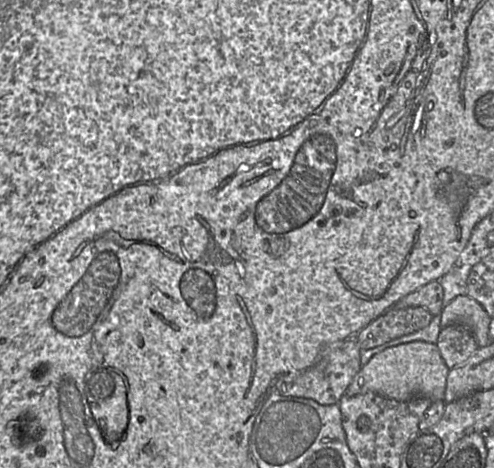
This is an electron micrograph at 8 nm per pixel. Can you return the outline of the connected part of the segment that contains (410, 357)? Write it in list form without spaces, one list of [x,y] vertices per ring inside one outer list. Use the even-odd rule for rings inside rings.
[[[413,341],[384,349],[375,354],[353,378],[345,394],[355,396],[374,392],[398,401],[425,397],[432,402],[444,400],[449,368],[435,343]]]

